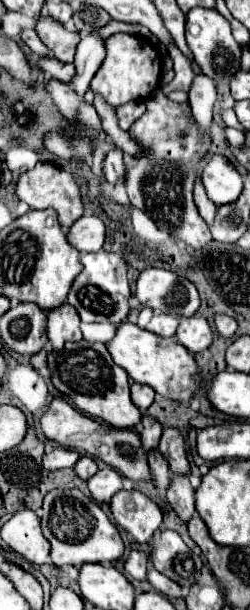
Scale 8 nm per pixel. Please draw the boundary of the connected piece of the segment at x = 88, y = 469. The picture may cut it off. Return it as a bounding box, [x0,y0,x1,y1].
[75,456,99,480]

